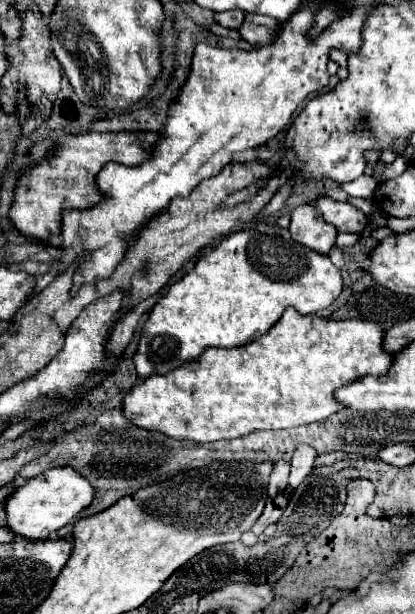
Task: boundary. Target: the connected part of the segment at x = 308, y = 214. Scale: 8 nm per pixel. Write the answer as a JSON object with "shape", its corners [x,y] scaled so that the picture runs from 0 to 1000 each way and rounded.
{"shape":[[[747,331],[718,334],[704,344],[699,379],[704,379],[704,389],[728,396],[733,402],[747,402],[776,412],[790,412],[795,402],[810,396],[810,370],[786,363],[776,347]]]}

